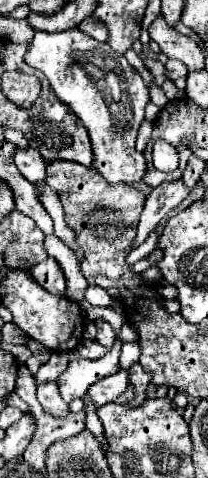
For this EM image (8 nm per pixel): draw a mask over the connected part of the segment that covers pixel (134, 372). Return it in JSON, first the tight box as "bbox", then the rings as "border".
{"bbox":[129,362,151,406],"border":[[[139,362],[129,368],[129,378],[131,378],[131,384],[133,384],[135,390],[137,390],[137,398],[135,398],[129,406],[139,406],[139,404],[143,404],[143,400],[145,400],[145,388],[147,388],[147,384],[151,382],[151,378],[147,376],[147,372],[141,368]]]}

